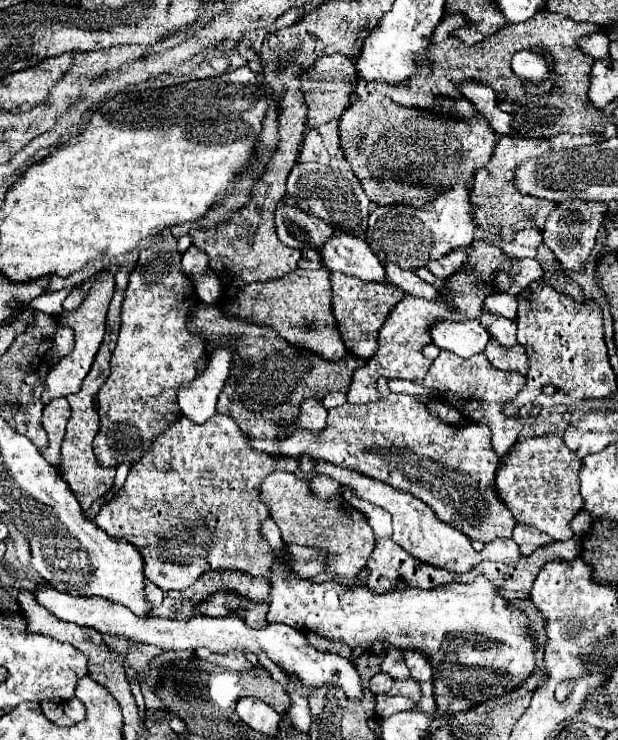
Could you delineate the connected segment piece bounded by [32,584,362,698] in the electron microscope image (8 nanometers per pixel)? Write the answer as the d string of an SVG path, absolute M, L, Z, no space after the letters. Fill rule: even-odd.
M36 584L34 588L34 598L40 606L44 606L48 612L58 616L60 620L74 622L78 626L90 626L96 628L102 634L124 638L130 642L142 642L142 644L154 644L164 650L194 650L198 646L204 646L212 652L228 652L228 650L238 650L238 652L254 652L258 654L264 650L278 666L284 670L294 672L306 688L316 688L322 684L336 684L340 686L346 696L350 698L360 698L362 688L360 688L360 676L352 668L352 664L336 654L324 654L312 648L302 632L296 628L290 628L286 624L268 624L266 628L250 628L246 622L240 618L232 616L222 616L222 618L212 618L212 616L192 616L190 620L174 620L174 618L160 618L160 616L136 616L132 610L124 608L122 604L114 604L102 596L72 596L66 592L58 592L50 584Z

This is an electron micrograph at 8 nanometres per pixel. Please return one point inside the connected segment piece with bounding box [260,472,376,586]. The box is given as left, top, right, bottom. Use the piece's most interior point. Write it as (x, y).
(304, 519)

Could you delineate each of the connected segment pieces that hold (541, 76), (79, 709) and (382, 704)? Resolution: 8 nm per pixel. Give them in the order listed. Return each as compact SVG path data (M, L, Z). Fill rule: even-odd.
M522 50L512 58L512 70L524 82L532 82L536 86L546 80L558 78L558 74L554 72L554 66L548 64L546 58L542 58L540 54L528 52L528 50Z
M70 698L68 702L64 702L64 714L72 720L72 722L80 722L86 716L86 708L78 698Z
M381 694L376 696L376 715L379 718L387 718L392 714L410 711L415 703L402 696L389 696Z

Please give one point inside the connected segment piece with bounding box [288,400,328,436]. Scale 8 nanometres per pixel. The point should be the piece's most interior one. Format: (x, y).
(312, 417)

